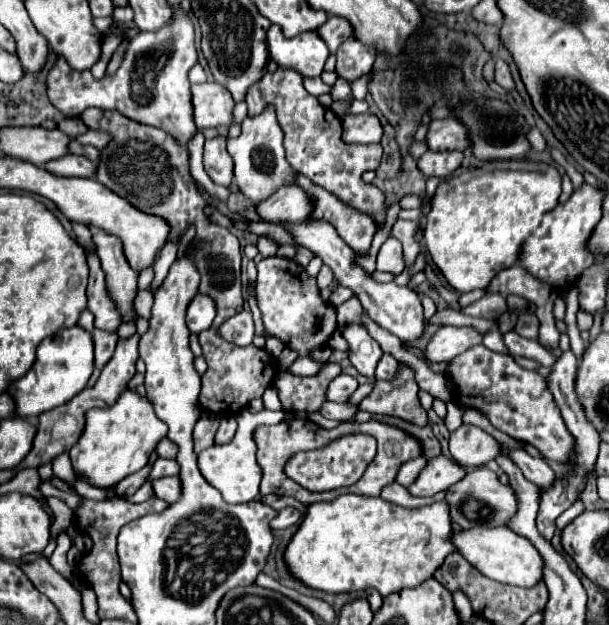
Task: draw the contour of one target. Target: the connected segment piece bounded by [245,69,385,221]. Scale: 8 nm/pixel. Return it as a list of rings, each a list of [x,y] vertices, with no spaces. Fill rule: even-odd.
[[[277,69],[275,73],[265,73],[261,81],[257,81],[247,91],[247,115],[255,117],[261,115],[267,105],[275,107],[277,121],[285,135],[285,155],[293,169],[301,171],[301,175],[309,177],[315,185],[327,189],[343,203],[349,203],[351,207],[357,207],[359,211],[369,211],[375,221],[385,219],[383,211],[383,193],[373,189],[371,185],[361,181],[361,173],[367,169],[377,169],[381,161],[381,145],[369,145],[369,147],[357,147],[341,143],[341,121],[339,117],[323,107],[317,97],[309,95],[301,83],[301,75],[297,71],[285,71]]]

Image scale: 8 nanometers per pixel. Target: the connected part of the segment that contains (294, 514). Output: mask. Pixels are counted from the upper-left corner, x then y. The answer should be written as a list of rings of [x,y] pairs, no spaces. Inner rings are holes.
[[[285,507],[277,513],[277,517],[269,525],[271,525],[271,529],[287,529],[287,527],[299,523],[303,517],[303,514],[299,513],[295,507]]]

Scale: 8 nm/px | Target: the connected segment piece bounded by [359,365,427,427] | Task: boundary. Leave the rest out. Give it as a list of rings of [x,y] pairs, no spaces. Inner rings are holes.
[[[401,365],[401,383],[385,383],[385,381],[375,381],[373,391],[359,403],[359,411],[369,411],[371,415],[393,415],[405,421],[411,421],[415,425],[427,425],[427,411],[421,407],[417,399],[417,383],[415,375],[411,369]]]

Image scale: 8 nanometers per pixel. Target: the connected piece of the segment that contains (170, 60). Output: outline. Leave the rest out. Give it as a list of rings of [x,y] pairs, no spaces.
[[[171,3],[171,9],[173,19],[167,25],[163,25],[159,31],[139,31],[127,43],[123,61],[115,75],[95,79],[91,71],[71,69],[69,63],[59,57],[57,63],[47,71],[47,95],[51,105],[69,117],[81,115],[87,107],[121,111],[121,115],[151,127],[159,127],[179,139],[179,143],[187,145],[193,133],[197,133],[189,91],[191,83],[187,77],[189,69],[197,63],[197,49],[189,15],[179,3]]]

